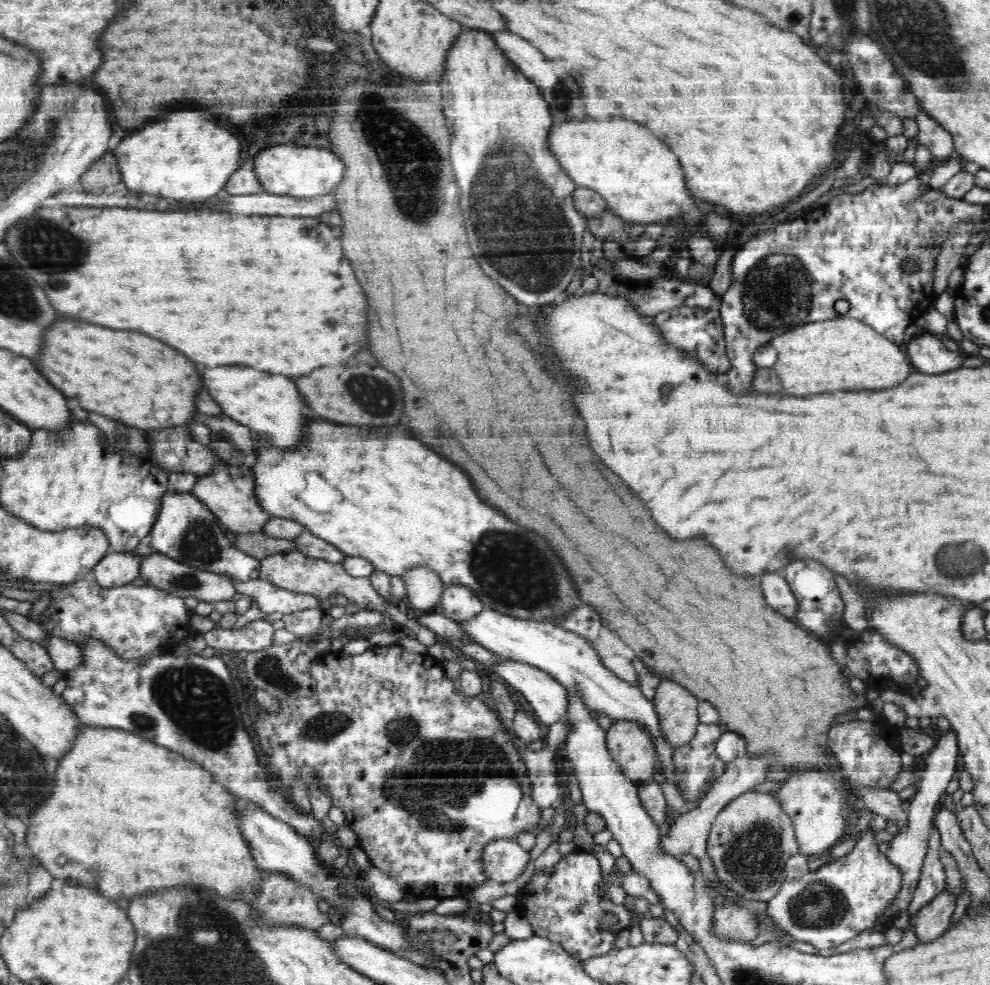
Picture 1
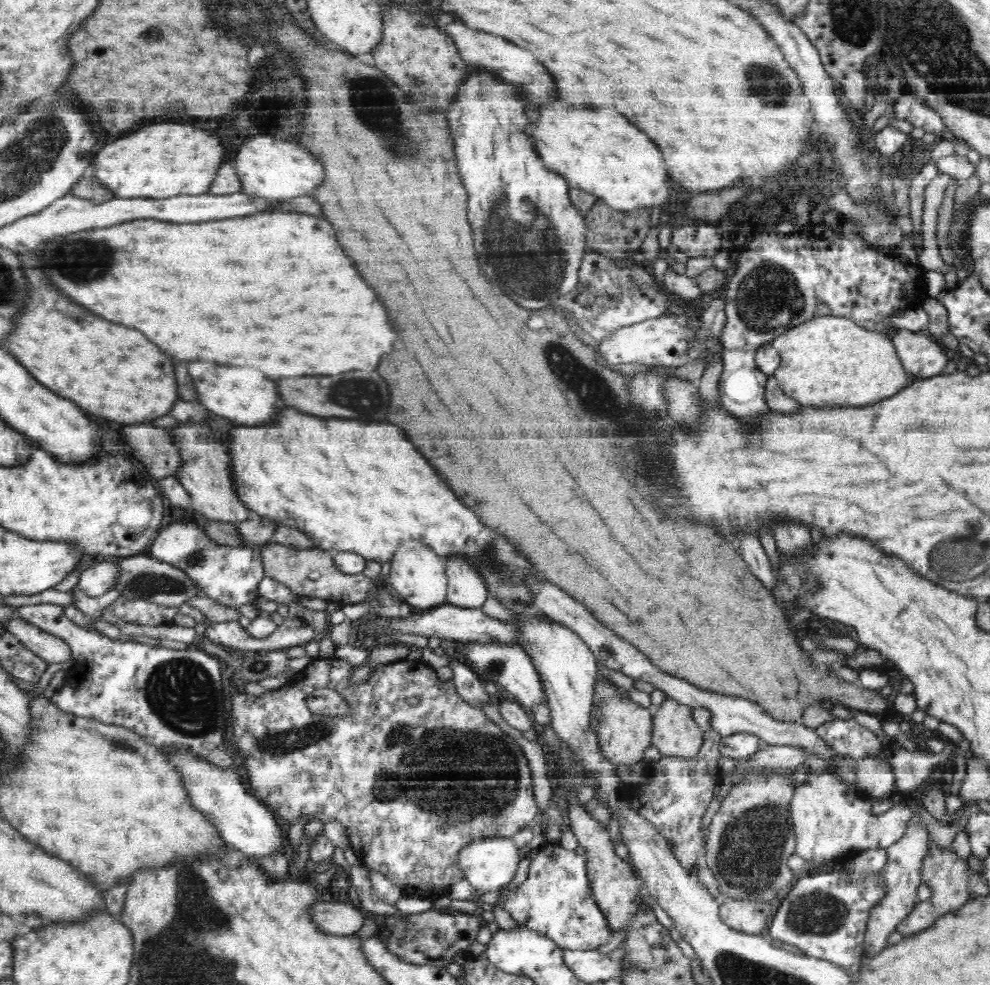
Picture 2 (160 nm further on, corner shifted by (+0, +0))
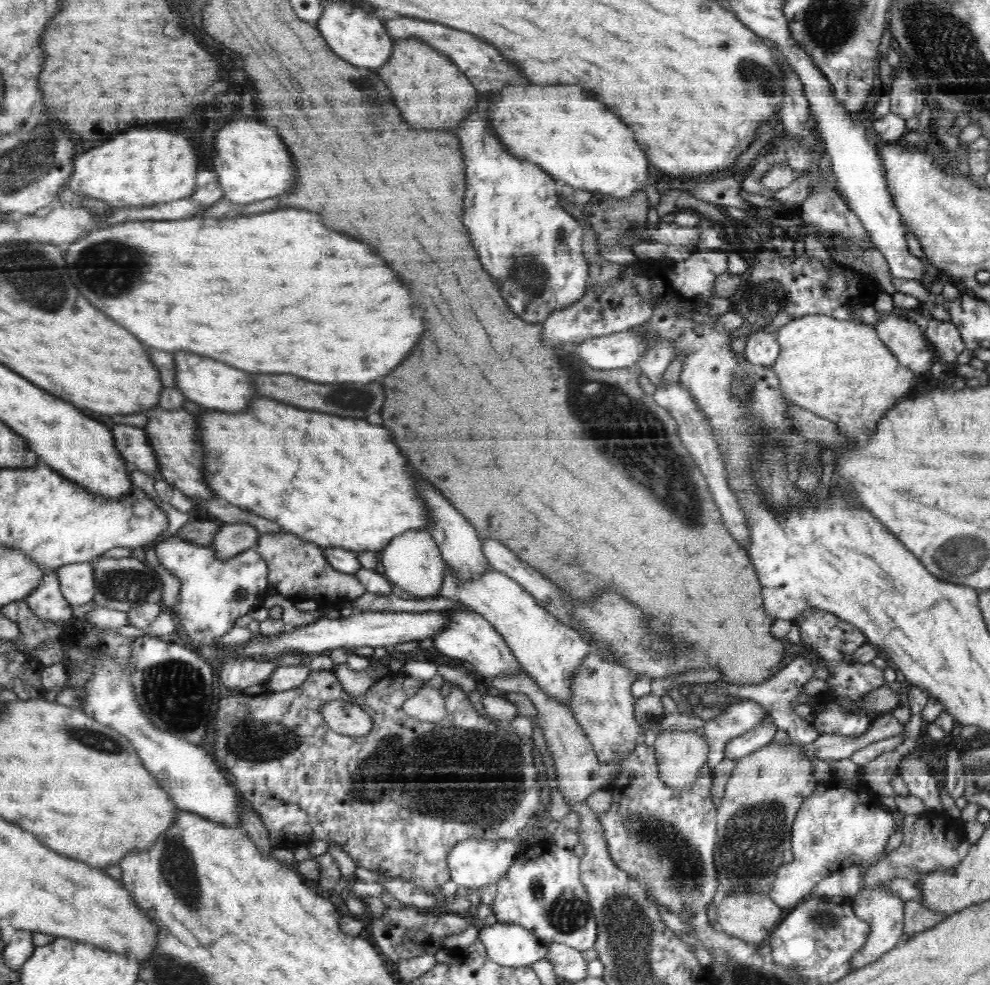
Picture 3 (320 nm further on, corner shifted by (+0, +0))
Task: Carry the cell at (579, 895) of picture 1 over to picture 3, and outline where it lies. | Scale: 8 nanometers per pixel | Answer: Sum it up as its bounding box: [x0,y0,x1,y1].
[491,838,599,951]

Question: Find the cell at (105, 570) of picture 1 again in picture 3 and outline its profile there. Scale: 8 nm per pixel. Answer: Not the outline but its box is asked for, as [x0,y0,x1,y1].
[55,562,96,607]

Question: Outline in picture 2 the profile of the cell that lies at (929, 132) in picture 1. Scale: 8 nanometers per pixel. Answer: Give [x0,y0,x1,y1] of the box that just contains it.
[894,90,945,139]

